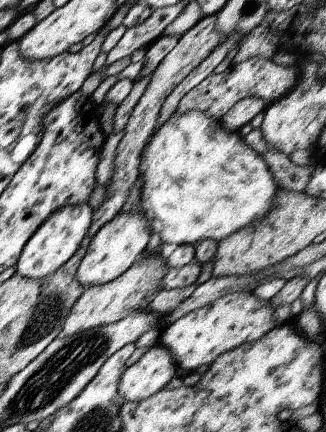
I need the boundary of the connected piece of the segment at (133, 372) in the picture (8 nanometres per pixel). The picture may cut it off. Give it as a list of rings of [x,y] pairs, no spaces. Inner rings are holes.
[[[160,343],[151,346],[134,365],[122,373],[118,385],[121,400],[132,403],[156,395],[167,388],[176,370],[175,362],[164,346]]]

